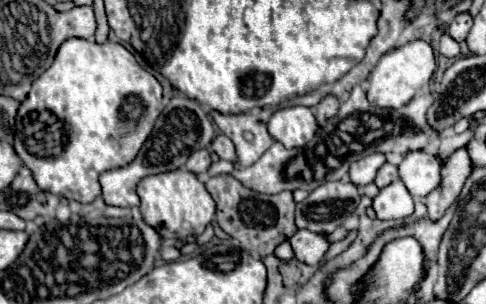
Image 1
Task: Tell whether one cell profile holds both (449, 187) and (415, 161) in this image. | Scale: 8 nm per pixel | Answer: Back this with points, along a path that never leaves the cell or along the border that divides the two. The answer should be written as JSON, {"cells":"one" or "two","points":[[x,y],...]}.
{"cells":"two","points":[[424,200],[441,182],[441,161]]}

